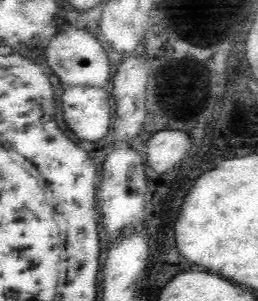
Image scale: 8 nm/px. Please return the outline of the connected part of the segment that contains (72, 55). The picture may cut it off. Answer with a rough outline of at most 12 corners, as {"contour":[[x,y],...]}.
{"contour":[[76,24],[46,46],[62,84],[104,84],[110,60]]}

